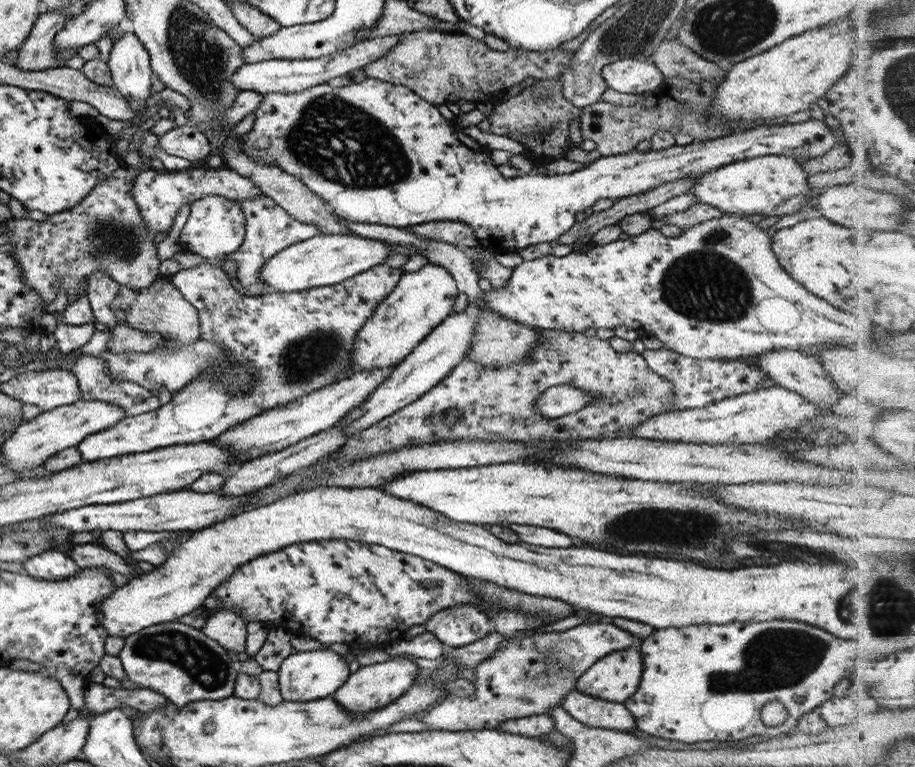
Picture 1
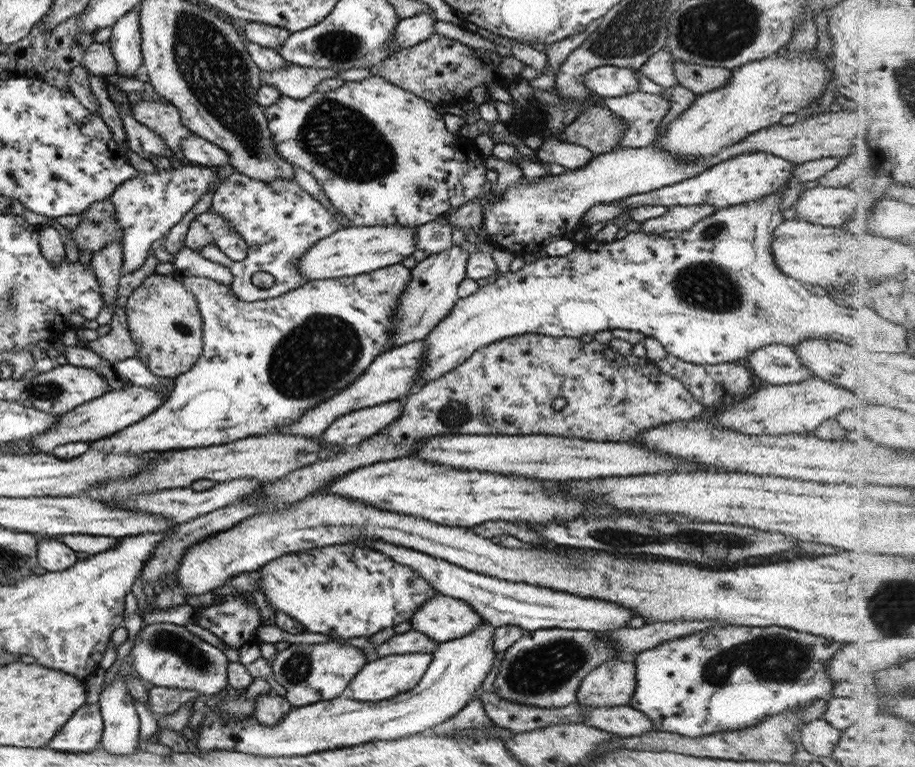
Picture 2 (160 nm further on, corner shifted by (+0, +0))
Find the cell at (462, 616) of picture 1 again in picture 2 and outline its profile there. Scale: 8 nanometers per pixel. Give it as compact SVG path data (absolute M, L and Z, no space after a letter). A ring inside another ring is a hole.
M435 595L422 602L409 621L411 629L437 644L470 633L481 622L466 602L447 595Z

